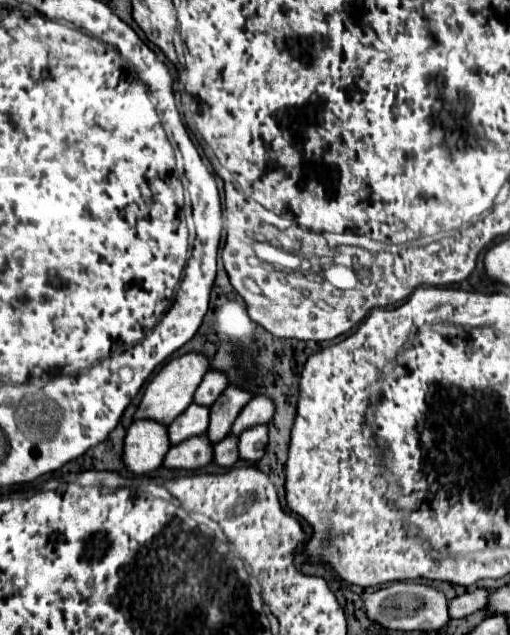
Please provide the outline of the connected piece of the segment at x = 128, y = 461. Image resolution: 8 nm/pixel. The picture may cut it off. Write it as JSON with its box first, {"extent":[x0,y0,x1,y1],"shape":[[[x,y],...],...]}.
{"extent":[124,419,168,475],"shape":[[[138,419],[130,425],[124,439],[124,465],[136,475],[150,473],[162,465],[168,449],[168,427],[150,419]]]}

